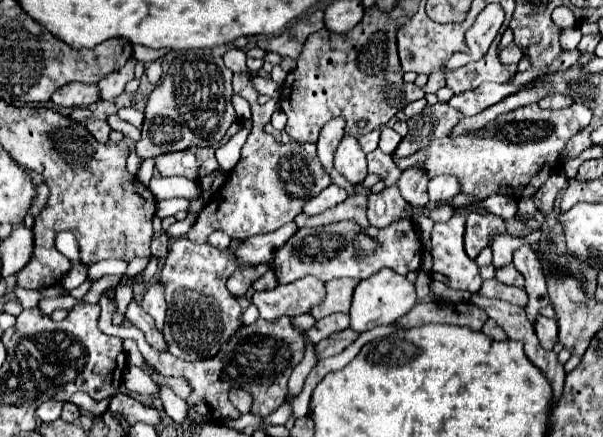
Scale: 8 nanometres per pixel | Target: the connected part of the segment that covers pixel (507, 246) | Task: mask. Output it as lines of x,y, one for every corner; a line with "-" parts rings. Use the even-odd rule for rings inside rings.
542,230
533,231
525,238
512,237
512,235
498,235
494,237
490,249
492,249
492,265
494,269
498,267
504,267
504,265
510,265
510,257
514,253
514,249
518,249
518,245
532,244
539,241
539,237
542,235

